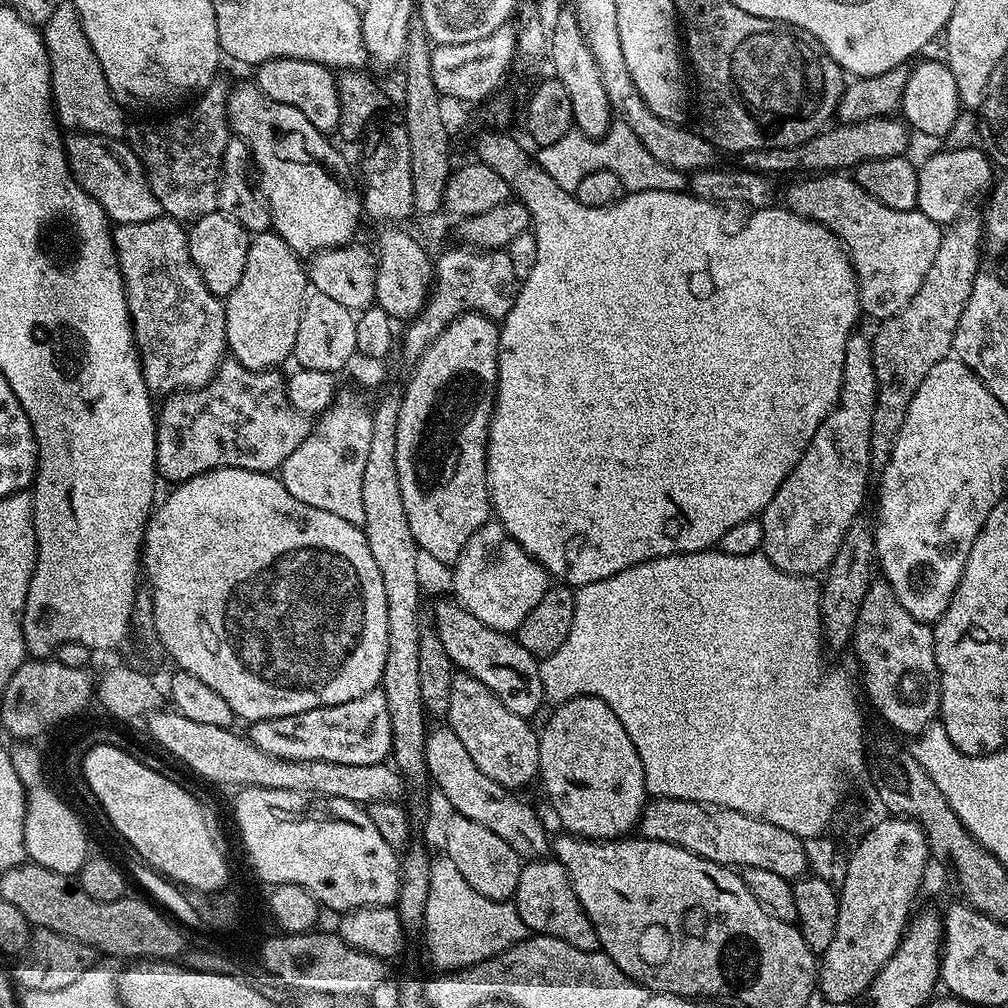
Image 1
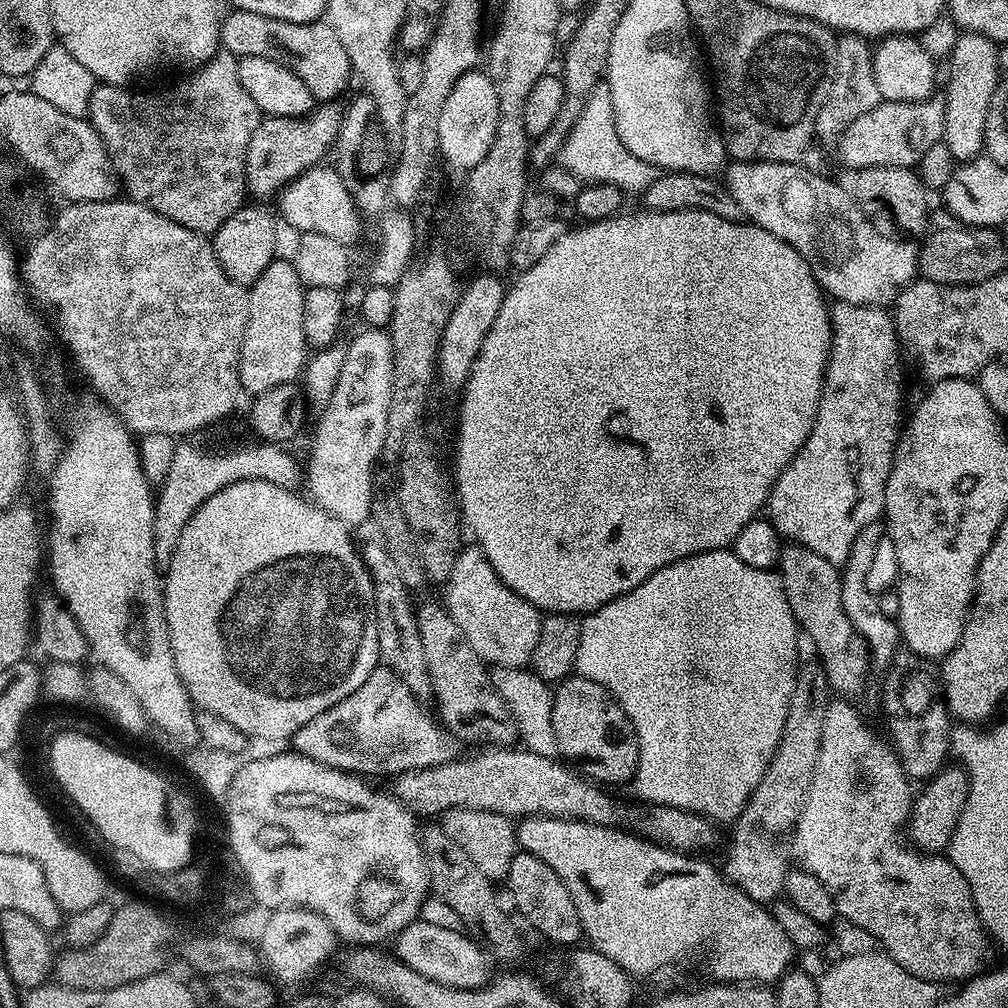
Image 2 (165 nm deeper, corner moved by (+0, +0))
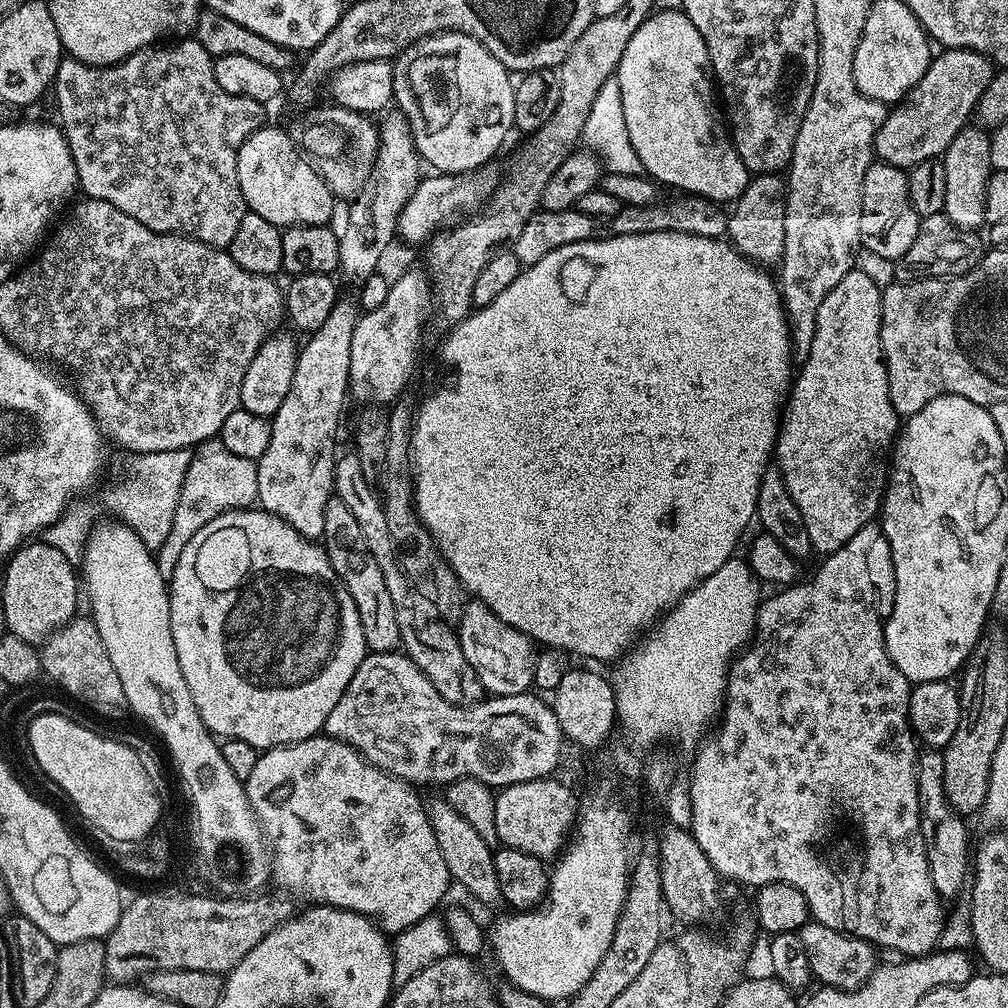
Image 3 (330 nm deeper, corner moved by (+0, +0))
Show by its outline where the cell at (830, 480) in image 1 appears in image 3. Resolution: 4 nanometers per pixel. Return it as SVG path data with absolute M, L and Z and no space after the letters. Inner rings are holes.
M853 270L822 298L822 306L818 306L816 325L814 326L814 342L810 342L810 354L799 365L794 376L794 383L786 396L786 403L782 408L782 419L778 425L778 435L774 449L774 460L784 476L786 490L790 490L790 498L794 498L794 506L802 514L802 522L806 522L806 534L810 538L813 549L817 553L827 554L846 546L862 526L873 523L877 519L882 507L884 490L888 482L890 471L890 453L898 439L898 429L901 427L901 417L897 416L894 406L890 402L890 386L888 385L888 371L882 350L882 288L876 285L876 280L868 272Z

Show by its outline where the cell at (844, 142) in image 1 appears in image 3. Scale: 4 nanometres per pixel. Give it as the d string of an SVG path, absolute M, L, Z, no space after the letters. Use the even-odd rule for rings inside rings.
M944 48L937 51L928 63L926 74L922 74L920 81L889 111L882 122L876 135L875 155L883 163L905 170L927 160L943 157L950 142L954 142L956 135L973 119L976 103L982 98L986 86L990 86L993 71L994 65L988 57L969 48Z

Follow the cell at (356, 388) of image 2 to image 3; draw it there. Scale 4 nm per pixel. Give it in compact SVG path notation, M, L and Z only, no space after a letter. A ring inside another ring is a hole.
M419 267L401 274L397 280L390 283L390 294L386 294L382 306L378 310L370 310L361 315L354 326L354 338L350 338L350 378L348 386L353 397L360 402L367 402L372 406L388 406L397 399L396 396L408 384L412 371L416 368L416 355L420 352L420 339L424 336L424 319L431 317L434 312L432 298L432 281L428 279L427 271Z

